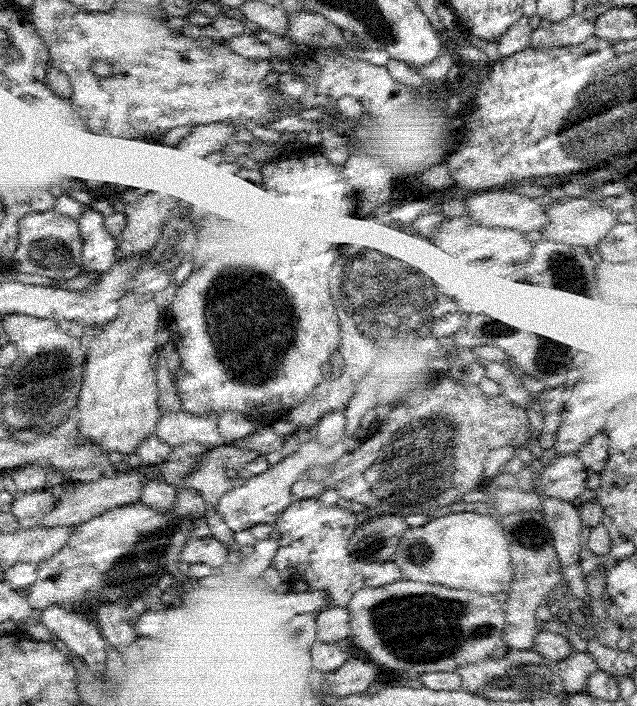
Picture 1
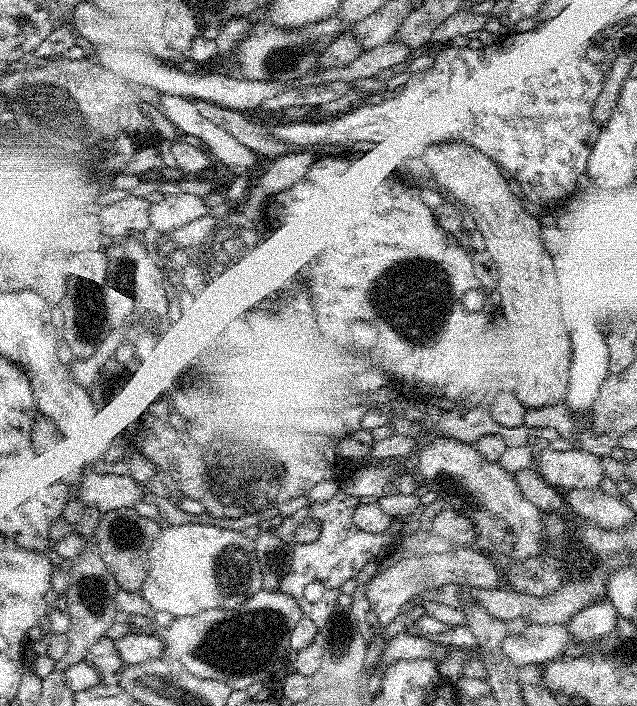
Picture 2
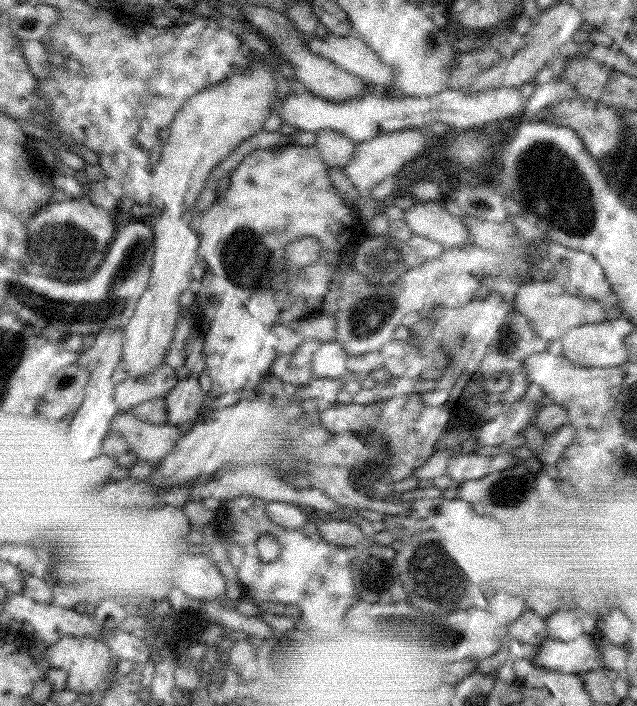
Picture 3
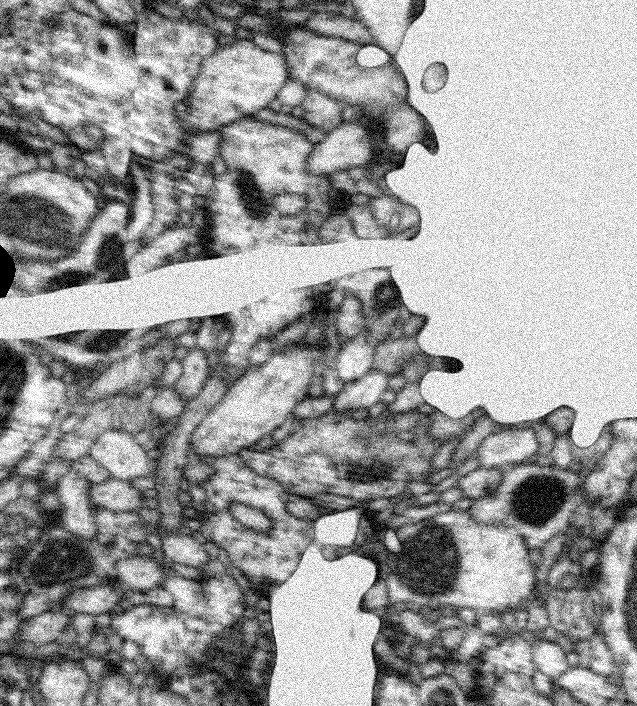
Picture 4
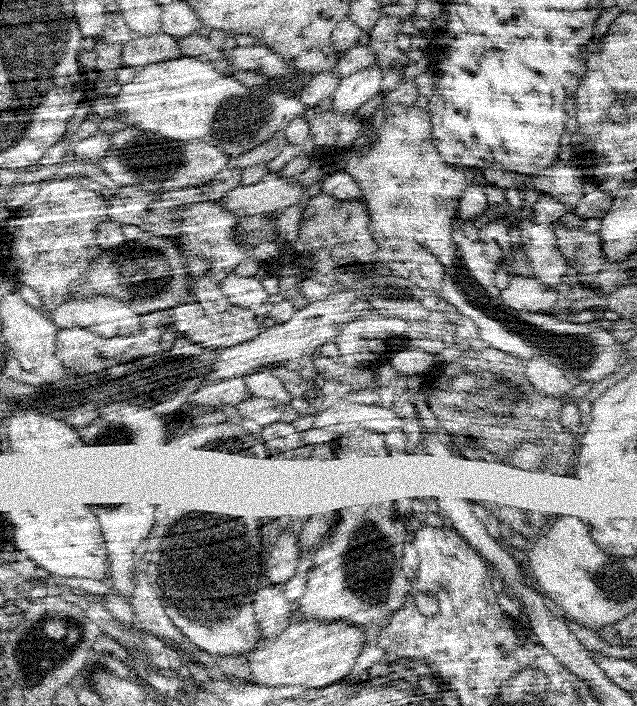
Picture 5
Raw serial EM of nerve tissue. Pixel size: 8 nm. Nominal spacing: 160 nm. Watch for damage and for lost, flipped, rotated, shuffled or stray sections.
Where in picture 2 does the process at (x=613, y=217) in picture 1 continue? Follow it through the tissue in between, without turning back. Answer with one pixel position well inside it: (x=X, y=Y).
(x=132, y=214)

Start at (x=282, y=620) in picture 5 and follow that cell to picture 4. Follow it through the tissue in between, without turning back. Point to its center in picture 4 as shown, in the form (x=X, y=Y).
(x=323, y=112)

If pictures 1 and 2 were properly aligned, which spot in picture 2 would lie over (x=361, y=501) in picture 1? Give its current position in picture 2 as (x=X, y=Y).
(x=284, y=496)

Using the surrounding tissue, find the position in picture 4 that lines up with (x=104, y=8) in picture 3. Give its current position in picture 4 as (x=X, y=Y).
(x=106, y=20)

